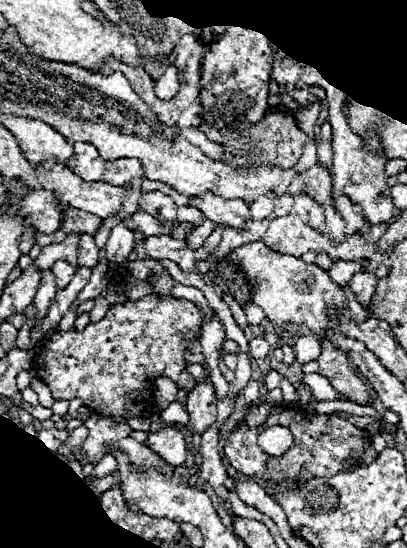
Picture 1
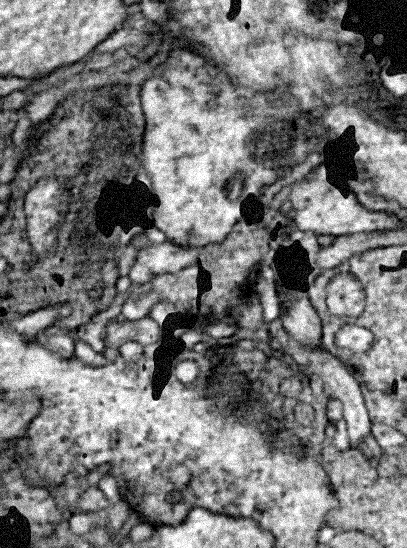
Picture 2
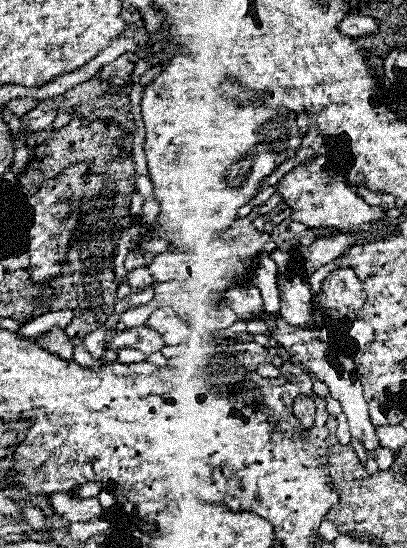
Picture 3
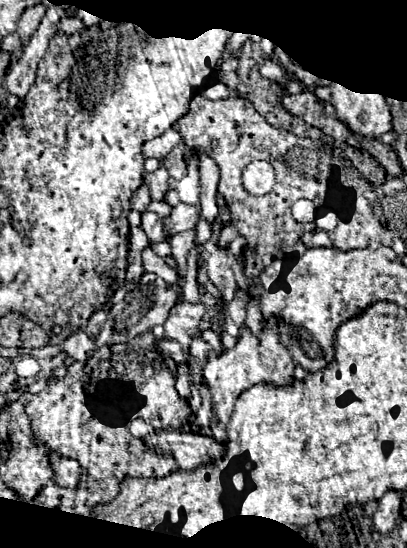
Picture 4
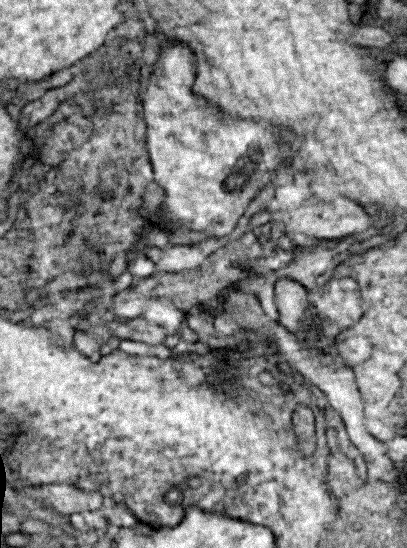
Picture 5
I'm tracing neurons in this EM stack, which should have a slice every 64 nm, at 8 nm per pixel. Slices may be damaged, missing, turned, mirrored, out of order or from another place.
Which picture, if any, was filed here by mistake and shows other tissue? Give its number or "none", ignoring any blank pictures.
1

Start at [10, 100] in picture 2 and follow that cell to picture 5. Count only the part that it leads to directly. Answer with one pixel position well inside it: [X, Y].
[26, 92]

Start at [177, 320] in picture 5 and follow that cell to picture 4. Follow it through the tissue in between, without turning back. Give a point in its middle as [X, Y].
[184, 217]

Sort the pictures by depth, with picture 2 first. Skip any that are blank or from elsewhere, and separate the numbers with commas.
2, 3, 5, 4

